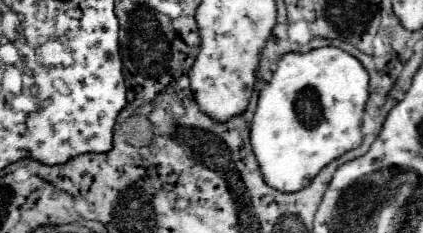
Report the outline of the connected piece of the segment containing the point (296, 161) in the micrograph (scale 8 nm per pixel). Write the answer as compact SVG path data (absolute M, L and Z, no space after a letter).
M317 48L317 50L311 50L307 54L285 54L279 58L277 62L277 70L273 72L273 78L271 82L267 82L261 92L259 92L259 104L257 104L257 110L255 110L255 116L253 116L253 126L251 126L251 144L253 144L253 152L255 152L255 158L261 166L261 172L263 172L263 178L269 186L273 186L275 190L281 190L281 192L299 192L303 190L305 186L309 186L309 182L319 174L321 168L325 168L329 162L333 162L335 158L339 158L341 154L357 148L361 144L361 116L363 116L363 110L365 110L365 102L369 98L369 76L365 72L365 68L361 66L359 60L355 60L351 54L339 50L339 48Z

